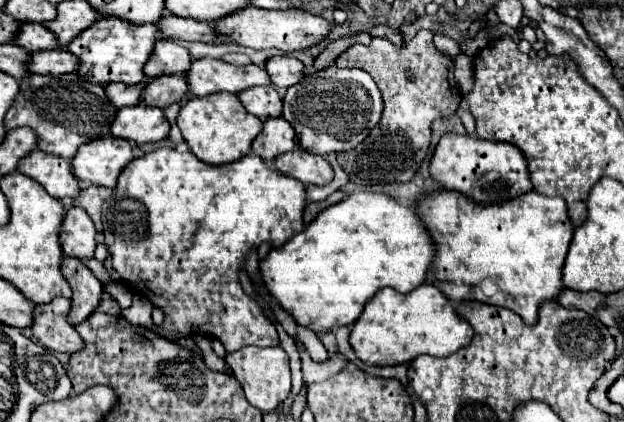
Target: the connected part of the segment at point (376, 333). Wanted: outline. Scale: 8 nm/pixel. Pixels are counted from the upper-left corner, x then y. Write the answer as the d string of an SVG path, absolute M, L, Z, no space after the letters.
M422 284L408 294L396 292L394 288L378 290L354 322L350 344L360 360L386 366L412 362L422 354L450 356L452 352L468 346L472 336L474 328L456 312L444 292L434 284Z

